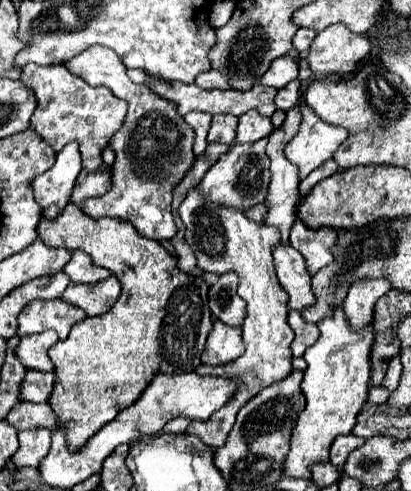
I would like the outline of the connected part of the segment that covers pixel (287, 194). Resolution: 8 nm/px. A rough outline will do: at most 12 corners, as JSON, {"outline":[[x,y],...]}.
{"outline":[[301,106],[287,112],[281,130],[269,134],[271,184],[265,224],[281,232],[297,218],[299,170],[285,154],[297,134]]}

